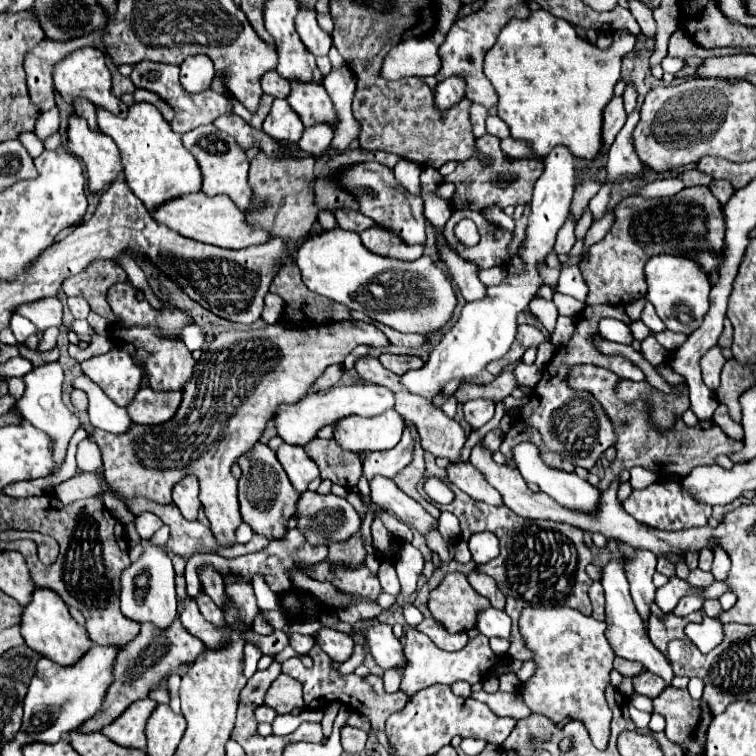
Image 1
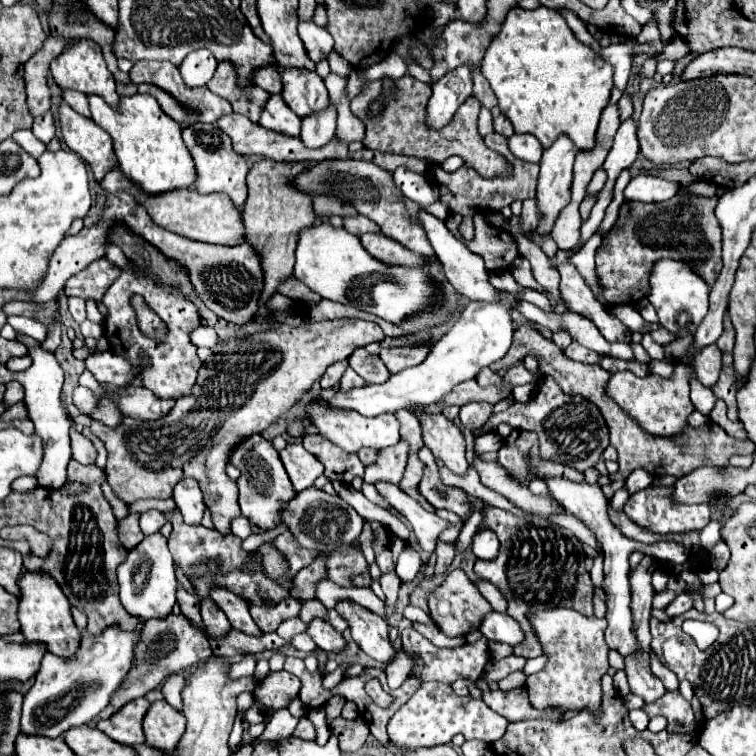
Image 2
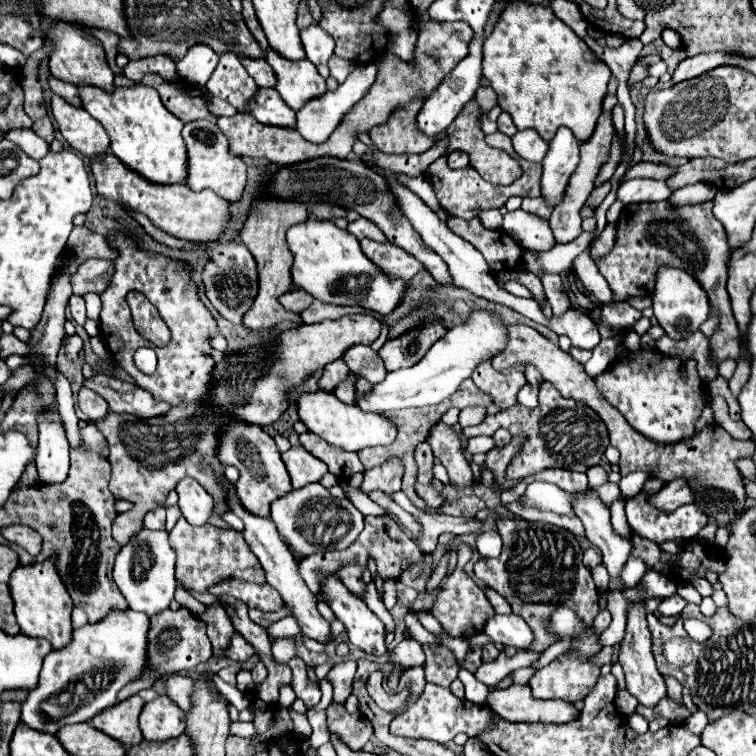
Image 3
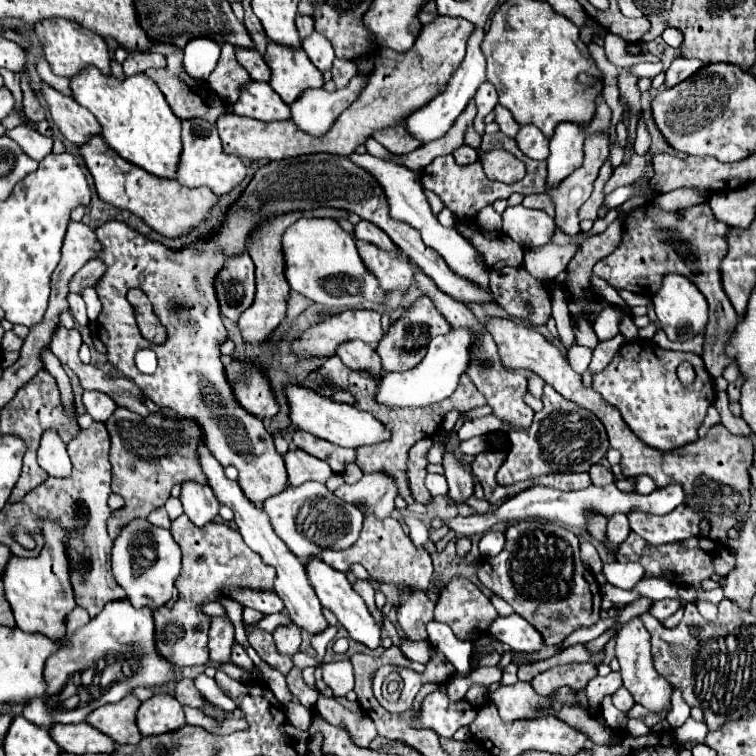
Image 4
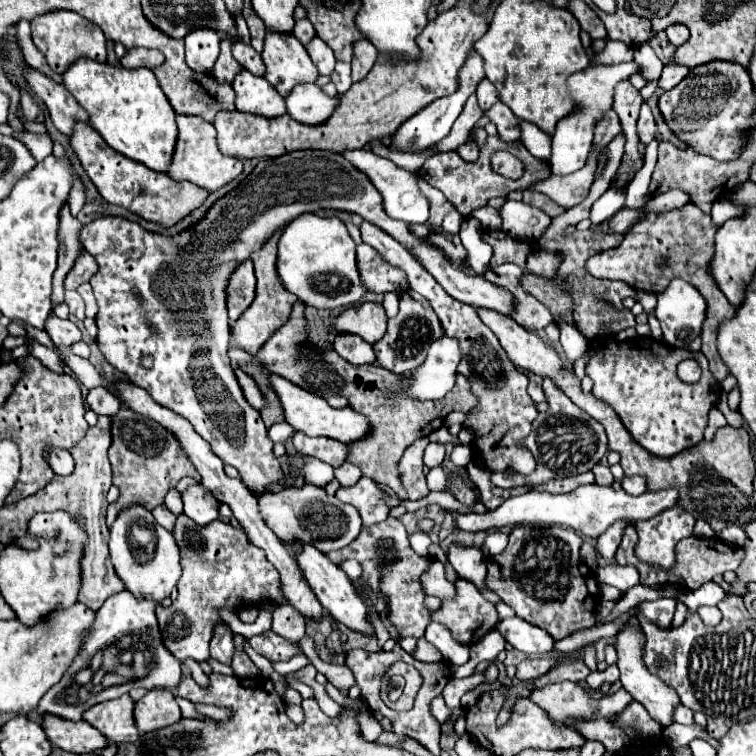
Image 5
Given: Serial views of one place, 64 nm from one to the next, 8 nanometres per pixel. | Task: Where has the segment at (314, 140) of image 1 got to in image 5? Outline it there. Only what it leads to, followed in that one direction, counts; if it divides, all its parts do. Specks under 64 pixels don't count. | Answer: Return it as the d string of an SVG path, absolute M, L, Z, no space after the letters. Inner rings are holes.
M298 84L286 96L286 110L302 124L322 124L322 120L330 118L334 100L338 100L338 96L328 98L316 84Z

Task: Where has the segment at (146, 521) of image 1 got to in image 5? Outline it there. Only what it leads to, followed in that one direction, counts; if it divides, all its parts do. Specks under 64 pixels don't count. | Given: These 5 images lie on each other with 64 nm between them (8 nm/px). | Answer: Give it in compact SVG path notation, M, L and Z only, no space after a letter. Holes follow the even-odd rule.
M156 506L152 512L154 512L154 518L158 520L158 524L162 524L162 526L164 526L164 528L168 528L168 530L172 530L172 528L174 528L176 514L174 514L174 512L170 512L166 506Z

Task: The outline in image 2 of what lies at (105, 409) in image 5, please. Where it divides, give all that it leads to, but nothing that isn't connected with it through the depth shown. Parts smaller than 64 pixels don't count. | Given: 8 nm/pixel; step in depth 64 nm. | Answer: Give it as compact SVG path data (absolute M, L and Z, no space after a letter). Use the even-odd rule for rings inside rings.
M78 386L74 390L74 404L76 404L76 408L82 414L92 414L92 410L98 406L98 400L96 400L96 396L94 396L92 390L88 390L84 386Z

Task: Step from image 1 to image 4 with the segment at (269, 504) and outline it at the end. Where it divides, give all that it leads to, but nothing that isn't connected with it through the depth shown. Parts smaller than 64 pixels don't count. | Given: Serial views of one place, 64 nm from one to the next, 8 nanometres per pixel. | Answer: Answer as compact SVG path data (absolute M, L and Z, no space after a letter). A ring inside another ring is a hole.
M304 154L260 166L240 198L226 210L224 220L214 236L202 238L182 250L170 250L160 242L148 240L146 236L118 220L104 222L94 230L100 242L96 258L106 264L106 272L96 284L96 292L102 302L102 312L96 322L98 338L106 346L108 362L126 378L134 380L150 400L174 408L182 418L192 420L200 428L202 438L214 458L224 466L238 468L238 482L242 484L242 490L258 506L262 506L262 500L266 500L266 496L282 492L286 488L288 476L284 460L274 448L274 438L266 432L258 416L250 414L238 404L234 390L226 378L226 370L220 358L220 346L228 340L228 332L220 312L214 282L218 278L218 272L230 258L246 252L250 236L264 220L296 210L310 212L314 210L314 206L356 212L362 220L368 220L382 228L392 238L392 242L402 252L406 252L406 256L416 266L420 266L422 272L428 274L442 292L450 294L454 300L478 304L494 300L488 290L478 288L474 282L464 280L462 276L452 272L444 264L442 256L438 256L434 248L428 248L422 242L418 230L410 228L410 224L406 222L392 220L388 216L386 196L380 190L378 182L348 158L336 154ZM130 286L138 286L140 290L144 290L144 294L152 302L160 324L166 328L164 344L154 344L142 336L136 324L134 306L126 298ZM144 348L154 350L158 356L158 368L154 374L142 374L134 364L136 352Z

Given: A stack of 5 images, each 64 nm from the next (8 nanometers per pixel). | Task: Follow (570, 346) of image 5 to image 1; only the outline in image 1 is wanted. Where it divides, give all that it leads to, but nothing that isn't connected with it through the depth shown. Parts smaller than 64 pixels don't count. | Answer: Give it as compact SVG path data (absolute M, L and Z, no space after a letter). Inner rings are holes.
M491 206L490 208L485 208L482 211L483 216L492 224L500 226L504 229L513 233L514 230L514 220L509 216L506 216L503 209L497 206ZM546 262L540 266L540 278L544 280L546 286L556 286L558 274L560 274L560 270L558 268L550 268Z

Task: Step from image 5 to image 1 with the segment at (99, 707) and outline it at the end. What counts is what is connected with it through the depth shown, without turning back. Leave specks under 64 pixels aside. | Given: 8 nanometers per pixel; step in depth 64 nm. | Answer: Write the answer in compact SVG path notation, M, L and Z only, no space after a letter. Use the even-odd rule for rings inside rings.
M142 698L134 704L130 704L112 724L102 728L102 734L108 736L112 742L128 748L146 748L146 736L144 726L150 716L150 712L158 704L150 698Z

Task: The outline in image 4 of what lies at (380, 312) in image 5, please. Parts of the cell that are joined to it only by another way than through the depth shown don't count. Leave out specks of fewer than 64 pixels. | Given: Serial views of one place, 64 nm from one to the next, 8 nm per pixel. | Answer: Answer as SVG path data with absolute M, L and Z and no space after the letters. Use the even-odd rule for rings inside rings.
M346 310L336 316L326 318L322 324L310 328L302 334L296 350L300 356L318 354L318 356L332 356L336 346L346 340L362 340L370 346L376 346L382 332L380 314L376 310Z

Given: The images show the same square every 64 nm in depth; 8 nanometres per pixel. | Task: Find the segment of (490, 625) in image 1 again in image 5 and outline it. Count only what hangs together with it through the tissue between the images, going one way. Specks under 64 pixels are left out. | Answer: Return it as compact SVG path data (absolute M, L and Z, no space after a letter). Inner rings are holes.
M514 616L510 620L500 620L496 624L496 628L502 632L506 642L510 642L516 650L520 650L528 656L544 656L554 650L556 640L546 630L528 624L526 620L522 620L518 616Z

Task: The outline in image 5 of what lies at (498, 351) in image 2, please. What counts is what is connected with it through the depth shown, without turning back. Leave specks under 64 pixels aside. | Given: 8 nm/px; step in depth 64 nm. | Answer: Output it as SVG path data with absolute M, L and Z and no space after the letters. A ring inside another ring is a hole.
M448 336L438 338L430 346L430 352L428 352L428 358L424 360L424 364L418 366L418 370L412 372L412 384L404 392L408 396L414 396L416 400L436 400L436 398L442 398L454 386L454 376L456 376L458 360L460 360L458 342L454 338L448 338Z

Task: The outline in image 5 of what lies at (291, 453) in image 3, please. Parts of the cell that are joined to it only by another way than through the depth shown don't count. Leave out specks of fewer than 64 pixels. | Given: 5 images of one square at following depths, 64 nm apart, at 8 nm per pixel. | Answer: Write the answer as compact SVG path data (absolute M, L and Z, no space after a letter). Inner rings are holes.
M310 458L304 464L302 470L294 470L294 472L300 472L306 478L306 482L316 484L316 486L326 486L334 478L332 472L330 472L330 466L324 464L324 462L320 462L320 460L314 460L314 458Z

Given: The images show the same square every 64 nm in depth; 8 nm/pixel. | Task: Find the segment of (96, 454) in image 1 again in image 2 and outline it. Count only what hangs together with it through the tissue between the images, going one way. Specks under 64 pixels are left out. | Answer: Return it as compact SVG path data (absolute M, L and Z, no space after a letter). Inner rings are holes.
M68 414L68 418L70 418L70 422L72 422L72 426L70 426L70 440L72 440L72 458L74 460L78 460L78 462L82 462L82 464L92 464L94 460L96 460L96 448L92 446L92 442L84 436L84 434L80 434L74 426L74 420L72 420L72 416Z

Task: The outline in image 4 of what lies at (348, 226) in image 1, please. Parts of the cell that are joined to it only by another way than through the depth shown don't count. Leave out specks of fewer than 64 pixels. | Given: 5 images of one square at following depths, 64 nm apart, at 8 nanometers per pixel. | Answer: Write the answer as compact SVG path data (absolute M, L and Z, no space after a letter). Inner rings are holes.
M360 220L360 224L356 224L356 238L364 242L372 242L374 246L378 246L384 252L400 252L398 246L388 238L386 232L382 232L378 226L366 220Z

